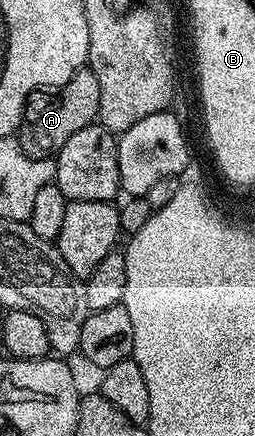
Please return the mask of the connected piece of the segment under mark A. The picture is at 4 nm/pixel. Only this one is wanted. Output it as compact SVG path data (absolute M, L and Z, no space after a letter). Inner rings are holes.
M83 66L61 88L30 93L30 99L26 101L24 123L16 139L32 158L47 159L51 154L57 153L64 146L64 142L68 142L68 138L76 134L76 130L84 130L84 126L95 123L99 110L100 82L96 82L96 74L89 66Z

